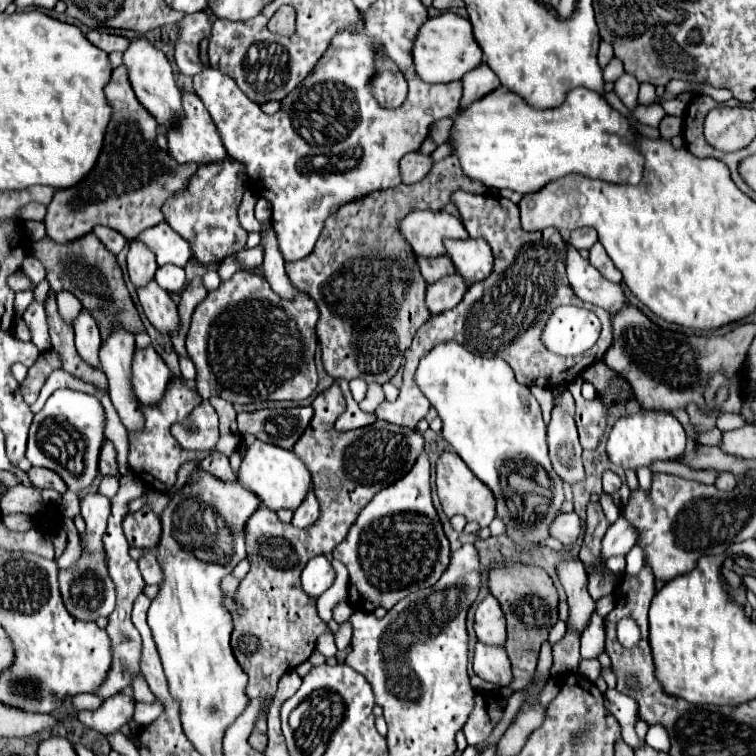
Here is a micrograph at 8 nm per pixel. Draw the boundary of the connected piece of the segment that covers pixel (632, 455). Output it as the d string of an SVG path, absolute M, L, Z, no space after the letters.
M640 409L636 415L624 415L616 419L608 437L606 451L610 455L610 461L620 467L630 467L630 469L648 467L654 459L662 461L678 459L686 451L686 433L680 421L672 413Z

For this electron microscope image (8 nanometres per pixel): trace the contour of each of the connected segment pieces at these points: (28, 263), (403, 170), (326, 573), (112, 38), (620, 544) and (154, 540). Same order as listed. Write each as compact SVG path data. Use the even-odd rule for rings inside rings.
M28 255L24 259L24 265L22 265L22 271L32 279L32 284L37 286L45 277L46 271L43 265L37 259L34 259L32 255Z
M408 153L400 161L400 177L404 185L414 185L416 181L424 179L432 167L432 159L420 153Z
M324 555L312 557L302 571L302 587L310 597L320 597L334 581L334 569Z
M88 31L86 39L96 45L98 49L112 53L112 51L124 51L128 47L128 39L120 37L120 35L110 35L110 33L102 33L102 31Z
M618 517L616 523L612 523L606 535L602 537L602 559L606 561L608 557L614 555L626 555L634 547L634 543L636 531L632 529L632 525L628 525L628 521Z
M144 506L136 513L126 513L124 517L124 535L134 547L154 549L160 539L160 517Z

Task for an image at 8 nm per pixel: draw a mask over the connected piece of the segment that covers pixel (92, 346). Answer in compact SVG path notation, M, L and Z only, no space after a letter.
M82 311L74 323L74 333L76 333L76 349L80 353L80 357L94 369L102 369L100 367L100 359L98 359L98 351L100 351L100 331L94 323L94 319L90 317L88 311Z

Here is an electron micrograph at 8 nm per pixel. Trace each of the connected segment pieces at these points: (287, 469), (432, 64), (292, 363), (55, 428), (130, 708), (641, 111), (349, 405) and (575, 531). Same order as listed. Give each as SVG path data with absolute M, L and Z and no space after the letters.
M258 439L248 447L236 475L238 475L240 485L250 489L260 499L260 503L272 511L278 511L278 509L294 511L304 501L304 497L312 485L308 469L292 451L286 451L276 445L268 445Z
M442 13L438 17L428 19L416 33L412 47L412 61L416 75L426 83L448 83L462 79L468 71L480 65L482 49L474 39L472 25L468 19L456 13Z
M236 271L230 281L220 283L216 291L210 291L204 301L198 303L190 331L186 335L186 349L190 359L196 365L196 389L208 399L218 395L230 403L256 403L256 401L302 401L310 393L316 391L318 373L314 367L314 351L316 351L316 319L318 307L304 293L296 297L296 303L288 303L280 299L270 287L264 275L250 271Z
M60 389L52 393L44 409L34 415L26 457L36 467L56 471L68 485L68 493L62 495L60 511L64 517L74 519L80 513L78 491L88 487L98 473L98 451L104 441L104 409L94 395L76 393L72 389Z
M116 693L108 697L100 709L96 711L80 711L78 719L86 725L96 729L102 735L116 733L124 723L130 721L134 715L134 699L126 693Z
M652 105L652 107L638 107L636 111L634 111L634 115L642 121L642 123L646 123L646 125L652 125L652 127L658 127L658 123L660 123L660 119L666 115L666 111L660 107L660 105Z
M340 381L340 389L344 393L344 399L346 399L346 411L342 413L342 419L338 421L336 429L338 431L348 431L348 429L358 429L358 427L364 427L364 425L370 425L376 421L376 415L374 413L364 413L358 403L352 399L350 395L350 389L348 389L348 381Z
M568 513L568 515L558 515L550 527L548 527L550 535L560 539L564 545L572 545L576 541L576 537L580 535L580 517L576 513Z

